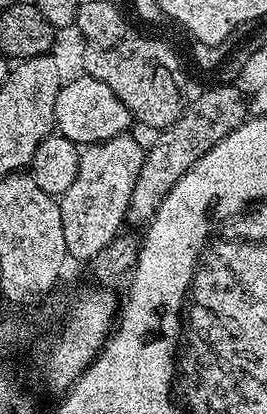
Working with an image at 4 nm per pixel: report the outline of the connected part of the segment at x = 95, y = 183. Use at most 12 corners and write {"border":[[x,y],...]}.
{"border":[[131,136],[82,146],[58,198],[68,258],[120,236],[145,154]]}

